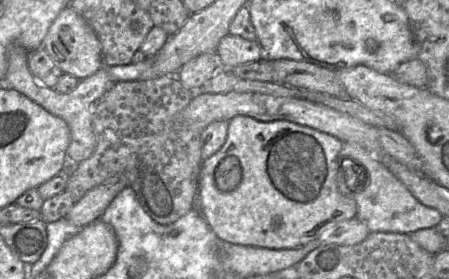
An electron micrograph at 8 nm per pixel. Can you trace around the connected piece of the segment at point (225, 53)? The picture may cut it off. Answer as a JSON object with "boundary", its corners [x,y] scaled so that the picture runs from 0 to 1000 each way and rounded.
{"boundary":[[[510,122],[492,140],[481,190],[492,240],[501,247],[519,247],[586,208],[584,176],[572,147]]]}

